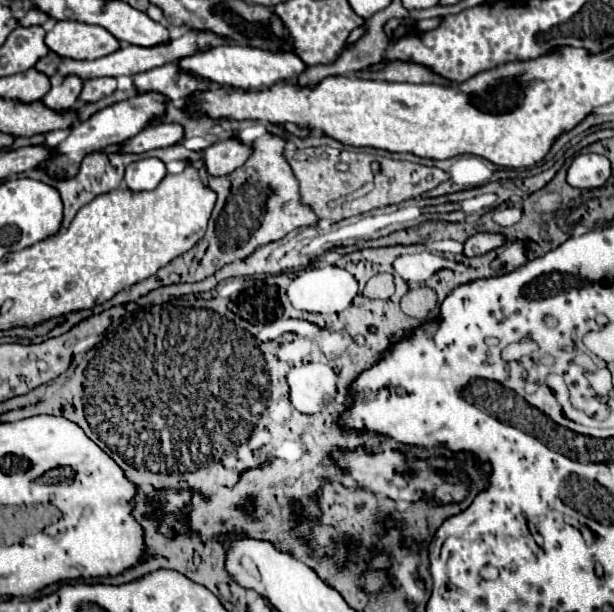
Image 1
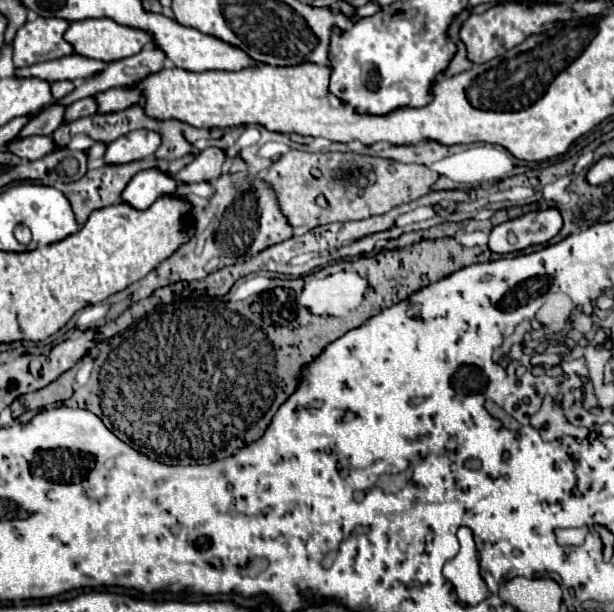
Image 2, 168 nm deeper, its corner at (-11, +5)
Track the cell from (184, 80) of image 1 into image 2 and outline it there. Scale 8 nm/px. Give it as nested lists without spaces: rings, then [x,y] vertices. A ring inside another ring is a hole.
[[[110,88],[106,92],[98,92],[94,96],[98,112],[96,114],[112,114],[112,112],[120,112],[126,110],[134,104],[140,104],[142,96],[128,90],[128,88]]]

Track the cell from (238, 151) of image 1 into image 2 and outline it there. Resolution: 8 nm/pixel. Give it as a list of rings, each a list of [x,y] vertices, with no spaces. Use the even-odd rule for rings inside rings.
[[[206,148],[188,166],[184,166],[180,172],[170,176],[176,182],[184,182],[184,184],[210,182],[220,176],[224,160],[226,160],[226,154],[220,148]]]

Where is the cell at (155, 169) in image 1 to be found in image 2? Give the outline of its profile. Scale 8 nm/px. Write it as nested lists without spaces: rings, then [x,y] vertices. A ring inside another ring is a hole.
[[[150,168],[144,172],[138,172],[130,184],[122,192],[122,202],[136,210],[146,210],[150,208],[158,198],[162,196],[172,196],[176,190],[176,182],[160,172],[158,168]]]

